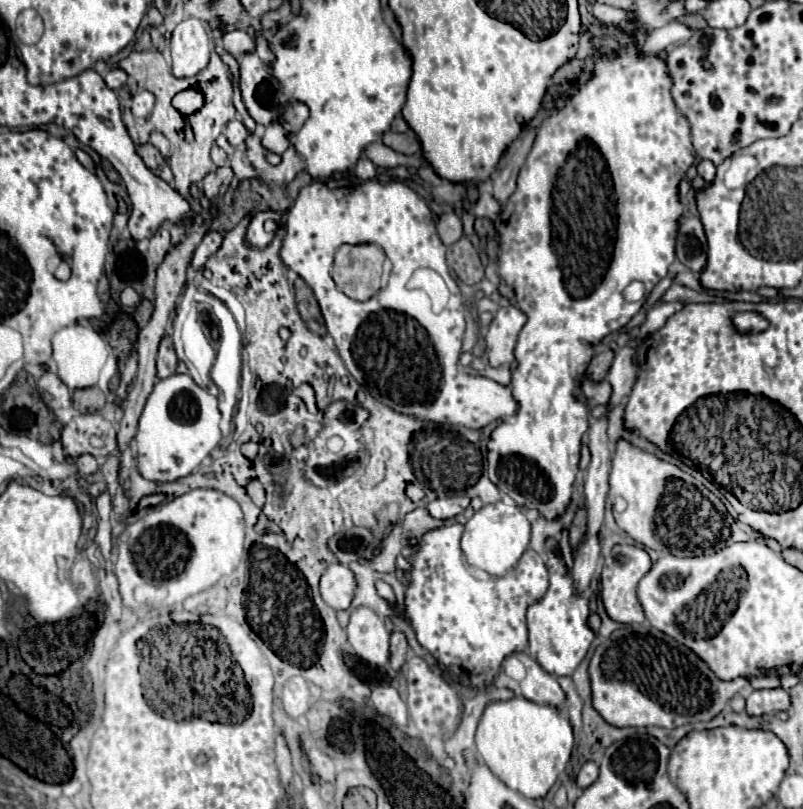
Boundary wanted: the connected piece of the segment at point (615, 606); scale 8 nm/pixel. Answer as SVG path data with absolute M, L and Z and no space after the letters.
M615 545L611 549L611 555L603 561L603 573L601 573L601 599L607 609L607 615L617 623L643 623L645 613L637 599L637 585L639 581L649 573L651 559L641 547L633 545Z

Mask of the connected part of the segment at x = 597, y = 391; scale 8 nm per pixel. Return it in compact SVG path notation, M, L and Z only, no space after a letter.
M585 381L583 393L585 393L589 405L595 407L595 405L603 405L603 403L609 401L609 397L613 393L613 387L611 387L609 381L601 381L601 385L593 385L593 381Z

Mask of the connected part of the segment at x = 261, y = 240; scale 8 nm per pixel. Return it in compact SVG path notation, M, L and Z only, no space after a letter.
M261 211L261 213L257 213L257 215L251 219L249 227L247 227L247 243L249 243L251 247L265 249L265 247L271 243L273 233L267 233L267 231L263 229L263 225L265 225L267 219L279 221L279 217L281 217L281 215L279 215L279 213L273 213L273 211Z

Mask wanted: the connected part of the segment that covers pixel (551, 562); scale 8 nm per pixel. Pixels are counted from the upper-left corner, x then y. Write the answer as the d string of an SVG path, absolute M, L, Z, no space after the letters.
M547 553L547 571L549 571L549 589L537 603L527 609L527 627L529 627L529 655L551 675L571 675L577 665L585 659L591 641L595 639L589 627L589 599L577 593L571 571L567 569L559 553Z

